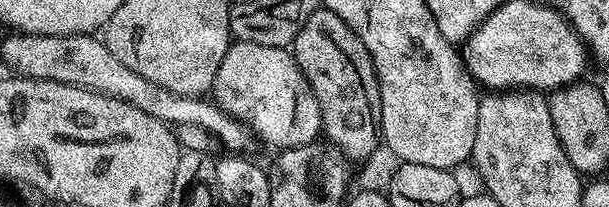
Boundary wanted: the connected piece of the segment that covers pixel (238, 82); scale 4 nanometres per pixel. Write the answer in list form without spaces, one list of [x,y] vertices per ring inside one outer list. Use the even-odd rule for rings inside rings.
[[[232,42],[225,57],[221,57],[221,65],[217,69],[213,99],[225,114],[231,115],[236,122],[243,124],[250,134],[252,131],[257,138],[272,143],[275,149],[311,147],[314,139],[320,138],[323,122],[320,119],[315,92],[308,85],[301,68],[295,64],[294,54],[282,47]]]

